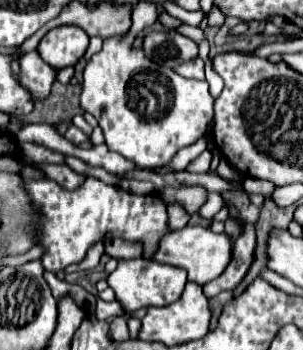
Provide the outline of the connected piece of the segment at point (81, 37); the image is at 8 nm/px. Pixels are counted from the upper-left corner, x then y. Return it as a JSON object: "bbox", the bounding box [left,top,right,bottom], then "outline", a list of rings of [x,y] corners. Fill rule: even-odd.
{"bbox":[37,25,89,69],"outline":[[[73,25],[51,29],[37,45],[37,53],[53,69],[63,69],[75,65],[87,51],[89,35]]]}

